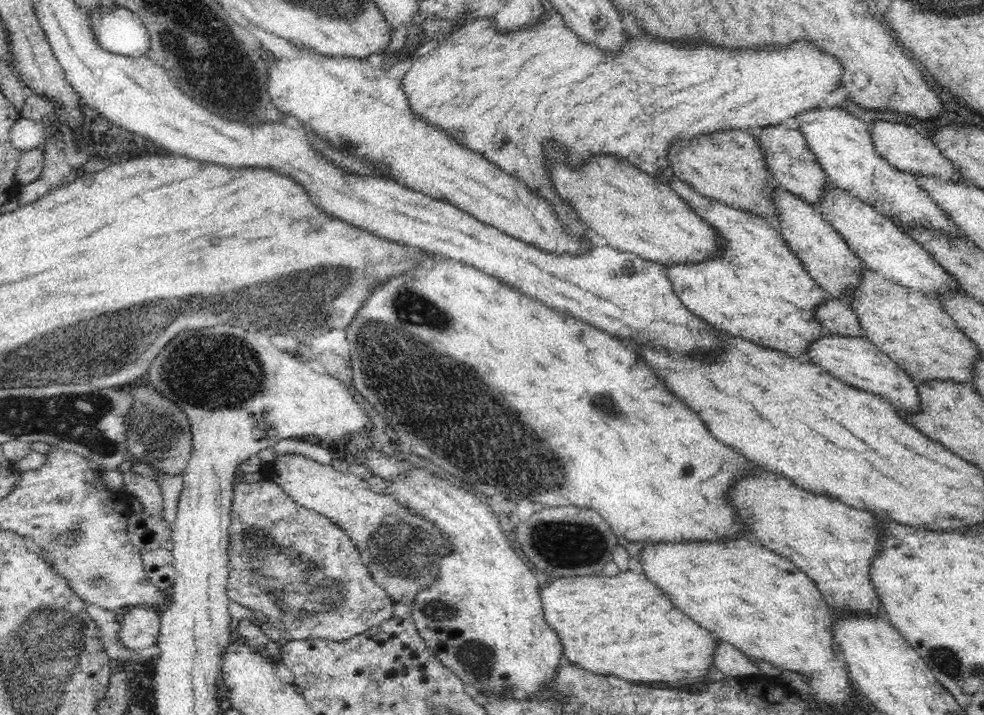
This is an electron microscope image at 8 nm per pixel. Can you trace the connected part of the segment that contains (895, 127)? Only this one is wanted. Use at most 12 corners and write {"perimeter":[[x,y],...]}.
{"perimeter":[[876,120],[870,140],[892,168],[968,181],[917,127]]}

